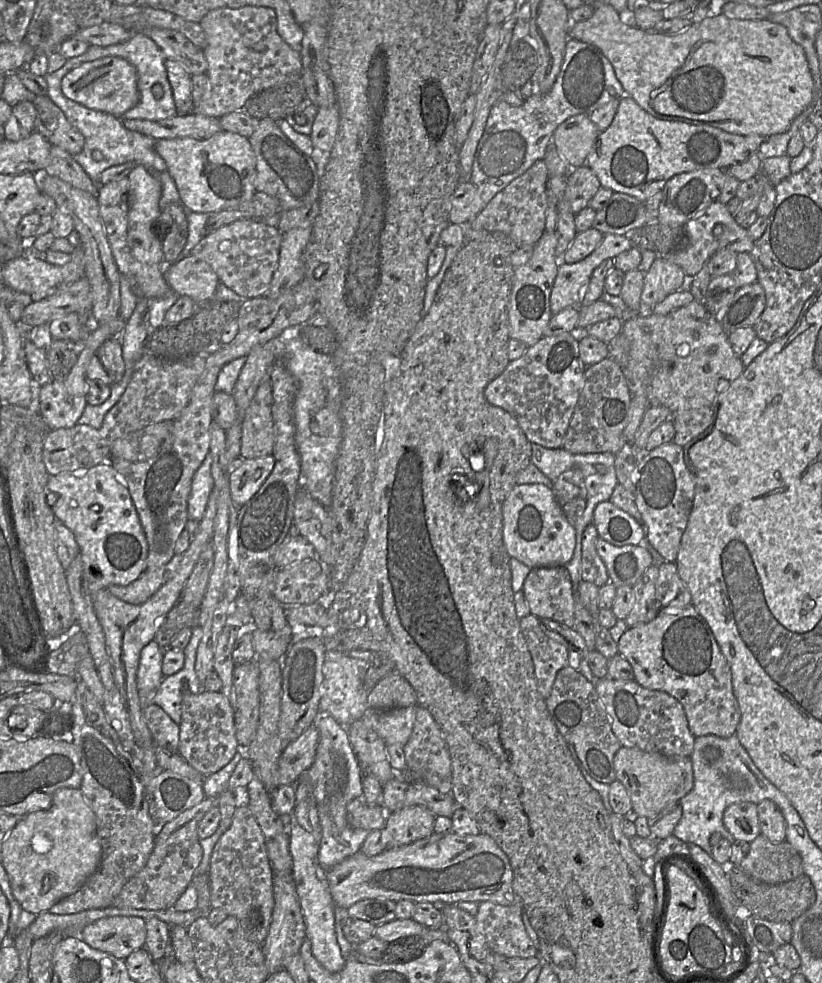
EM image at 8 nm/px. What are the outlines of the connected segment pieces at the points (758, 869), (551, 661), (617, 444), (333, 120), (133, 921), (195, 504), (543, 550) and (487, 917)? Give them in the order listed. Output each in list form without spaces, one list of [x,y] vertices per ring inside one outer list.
[[[759,834],[750,844],[739,868],[768,885],[791,881],[803,874],[798,852],[786,841],[773,843]]]
[[[533,614],[520,619],[520,628],[532,656],[540,693],[546,700],[558,672],[569,666],[569,649],[543,630],[543,623]]]
[[[611,357],[586,367],[580,393],[563,448],[572,454],[609,452],[616,455],[623,448],[624,430],[631,419],[631,392],[621,366]]]
[[[334,105],[328,108],[317,108],[312,125],[311,138],[313,148],[330,153],[339,127],[339,108]]]
[[[135,916],[101,918],[84,927],[79,938],[95,950],[125,960],[132,952],[144,948],[145,921]]]
[[[208,454],[199,468],[196,470],[188,498],[188,520],[198,527],[199,522],[205,513],[210,493],[214,487],[211,476],[212,458]]]
[[[543,484],[515,485],[502,506],[503,541],[510,558],[536,568],[565,566],[573,557],[576,532],[556,500],[551,488]]]
[[[479,902],[475,915],[490,949],[507,957],[531,958],[538,955],[522,921],[522,903],[503,906]]]

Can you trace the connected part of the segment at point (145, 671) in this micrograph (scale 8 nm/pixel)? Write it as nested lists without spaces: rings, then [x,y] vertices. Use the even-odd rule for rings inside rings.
[[[155,640],[150,641],[141,650],[136,684],[143,708],[153,703],[155,694],[164,678],[162,672],[163,652]]]

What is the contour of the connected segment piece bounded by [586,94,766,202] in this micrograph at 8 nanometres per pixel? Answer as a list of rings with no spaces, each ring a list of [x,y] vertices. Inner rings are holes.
[[[625,94],[613,122],[599,134],[586,165],[594,171],[602,187],[646,202],[651,195],[663,191],[673,176],[741,163],[757,153],[765,140],[766,137],[757,134],[736,135],[716,127],[659,119]]]

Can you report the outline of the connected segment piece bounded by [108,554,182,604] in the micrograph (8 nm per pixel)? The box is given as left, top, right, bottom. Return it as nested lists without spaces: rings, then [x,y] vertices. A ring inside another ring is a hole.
[[[174,554],[164,566],[154,571],[143,572],[138,579],[126,586],[110,585],[108,589],[113,596],[124,602],[141,604],[174,577],[181,560],[182,555]]]

